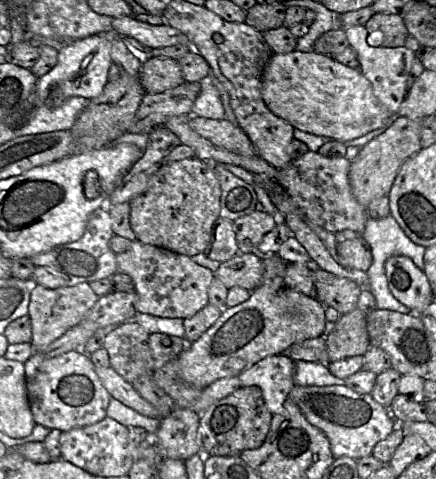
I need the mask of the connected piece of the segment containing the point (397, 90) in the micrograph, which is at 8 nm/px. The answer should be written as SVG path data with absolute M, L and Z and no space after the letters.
M351 26L344 29L350 48L354 51L359 70L371 83L374 94L388 112L396 116L407 95L407 79L415 54L406 47L372 47L367 43L368 32L365 26Z

